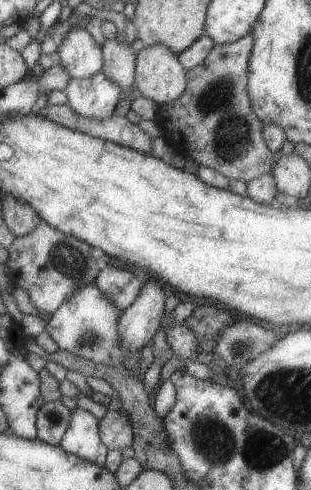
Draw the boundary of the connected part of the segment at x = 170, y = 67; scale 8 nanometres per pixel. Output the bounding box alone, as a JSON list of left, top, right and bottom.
[135,44,187,106]

